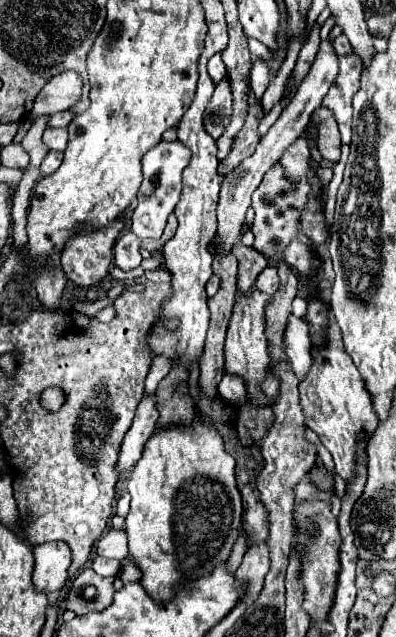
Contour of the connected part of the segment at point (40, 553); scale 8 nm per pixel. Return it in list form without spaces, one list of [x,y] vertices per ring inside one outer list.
[[[51,541],[35,545],[35,573],[33,583],[45,593],[57,593],[65,587],[69,567],[71,567],[71,549],[65,541]]]

